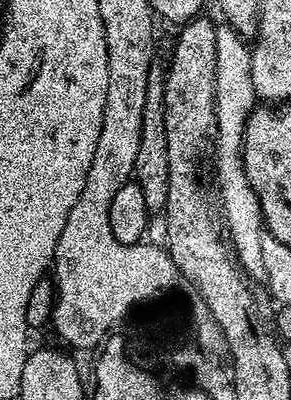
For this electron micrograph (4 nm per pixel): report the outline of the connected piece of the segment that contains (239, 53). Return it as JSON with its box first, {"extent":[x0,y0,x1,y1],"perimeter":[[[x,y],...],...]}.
{"extent":[212,24,266,282],"perimeter":[[[220,24],[216,26],[216,90],[214,91],[214,105],[216,106],[216,118],[217,118],[217,130],[214,134],[214,139],[212,141],[212,157],[214,156],[214,170],[216,172],[216,182],[218,184],[218,188],[220,190],[220,198],[222,200],[222,208],[220,204],[220,210],[222,210],[222,220],[225,226],[225,229],[228,233],[228,238],[231,242],[231,247],[234,249],[235,256],[238,259],[239,267],[242,268],[243,272],[247,275],[247,277],[251,280],[258,280],[258,282],[265,281],[266,271],[264,270],[264,254],[263,254],[263,240],[262,237],[264,235],[264,221],[262,218],[262,207],[259,204],[259,199],[256,198],[255,191],[252,190],[251,183],[248,182],[247,172],[244,170],[243,166],[243,136],[246,133],[247,120],[251,116],[254,111],[258,99],[255,94],[255,87],[252,86],[252,72],[251,72],[251,49],[249,45],[238,35],[238,32],[235,31],[233,27],[227,24]]]}

